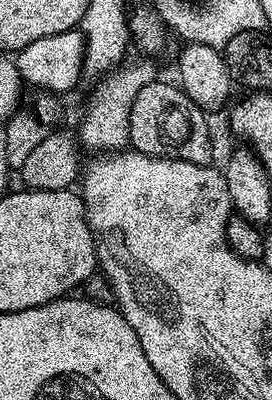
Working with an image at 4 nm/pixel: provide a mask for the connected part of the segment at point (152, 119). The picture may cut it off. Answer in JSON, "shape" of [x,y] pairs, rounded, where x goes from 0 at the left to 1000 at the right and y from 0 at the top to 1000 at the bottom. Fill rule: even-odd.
{"shape":[[[570,198],[500,238],[482,273],[474,360],[551,393],[632,393],[647,403],[772,413],[787,363],[772,355],[772,313],[757,293],[728,255],[702,253],[699,238],[673,233],[651,210],[621,213],[596,198]]]}

